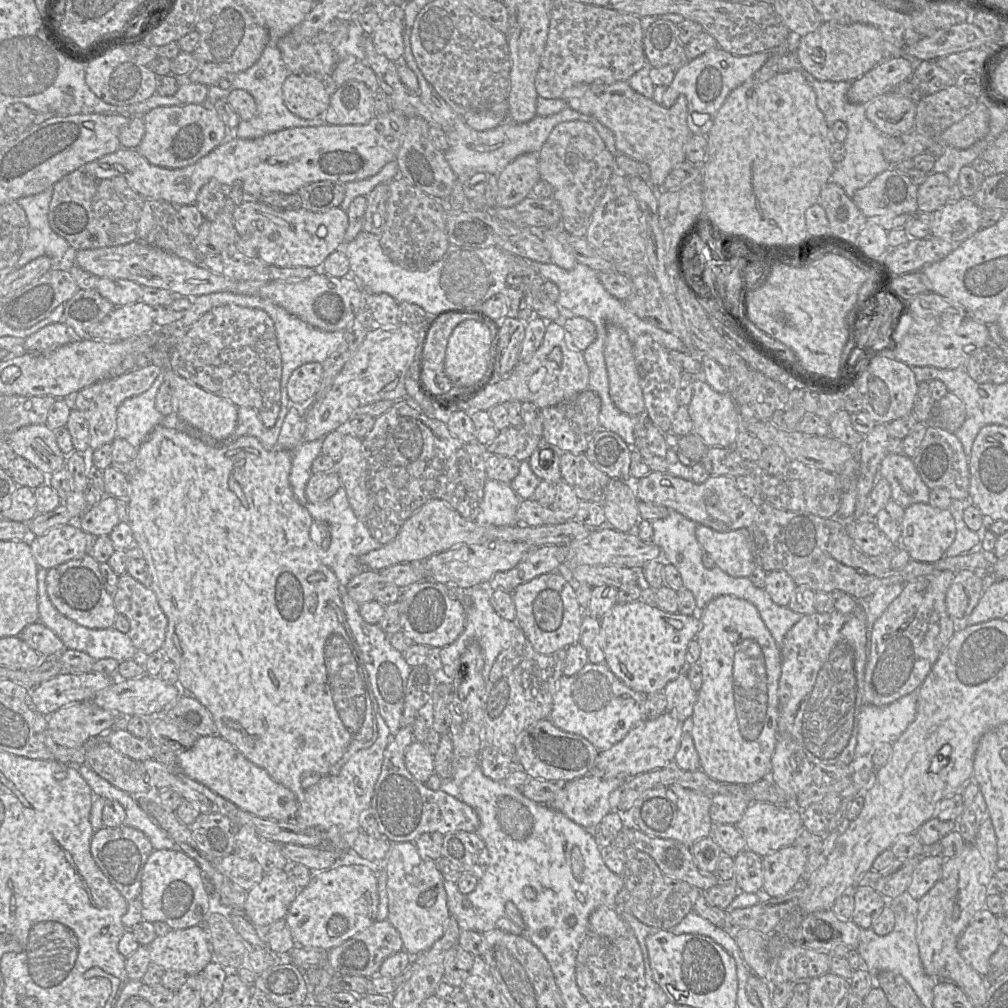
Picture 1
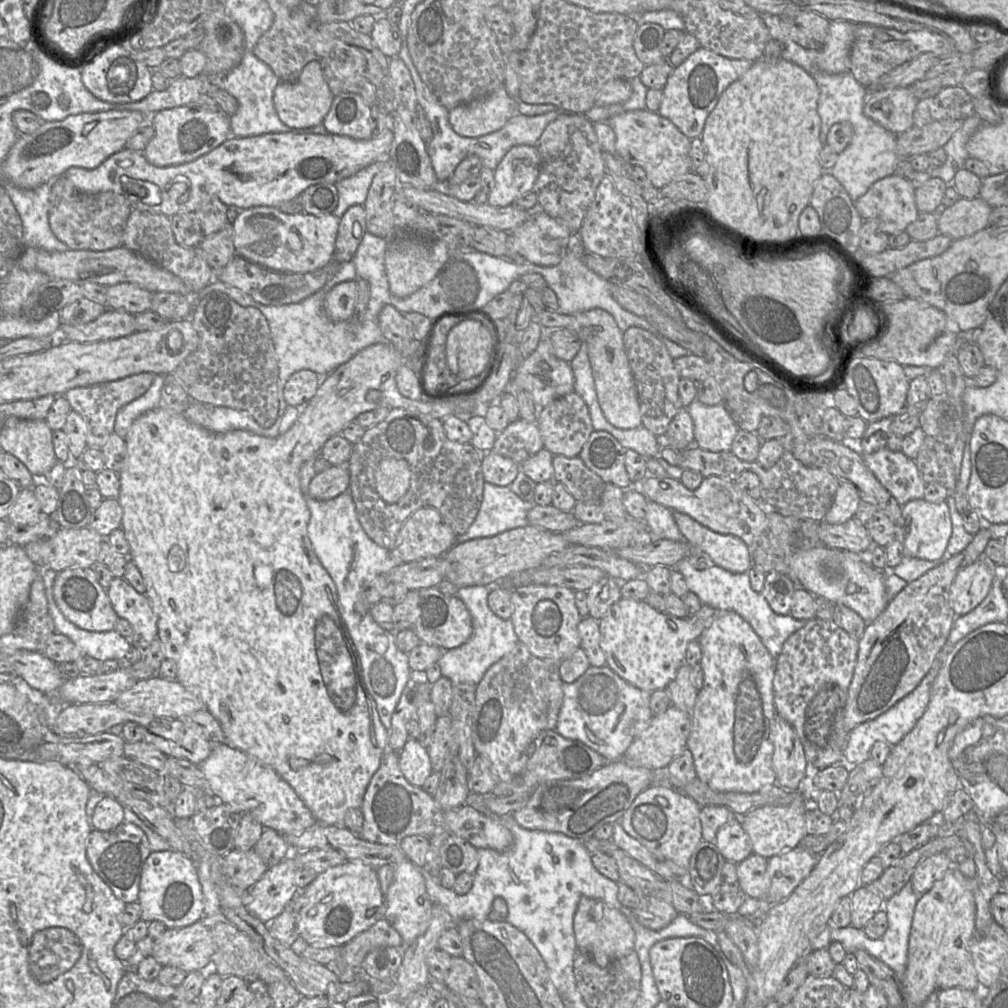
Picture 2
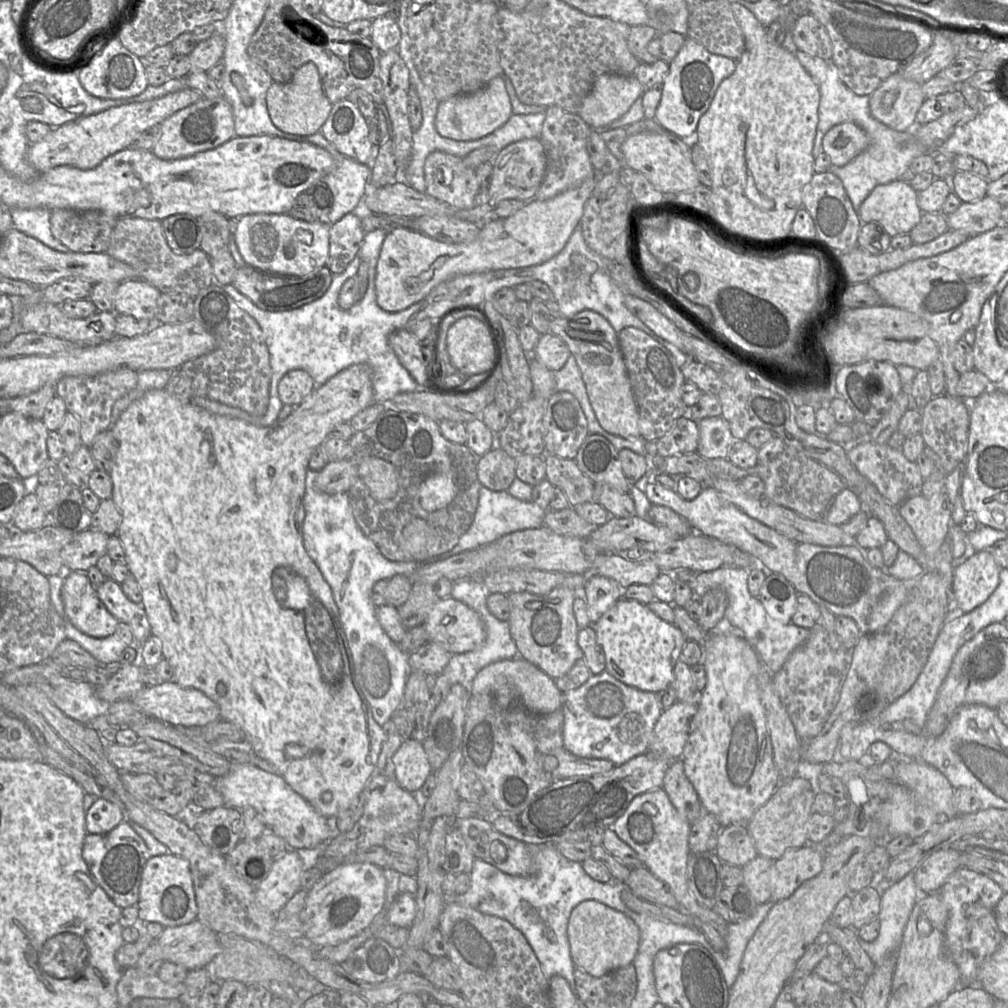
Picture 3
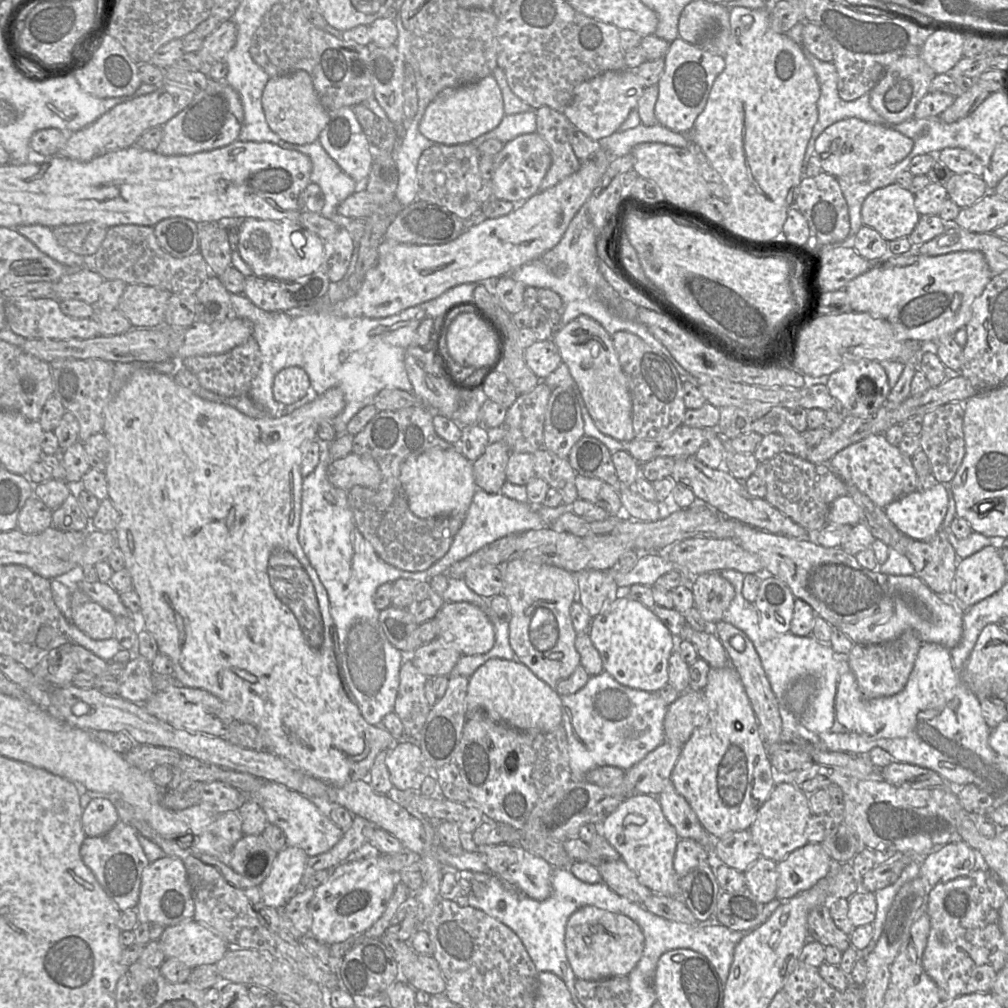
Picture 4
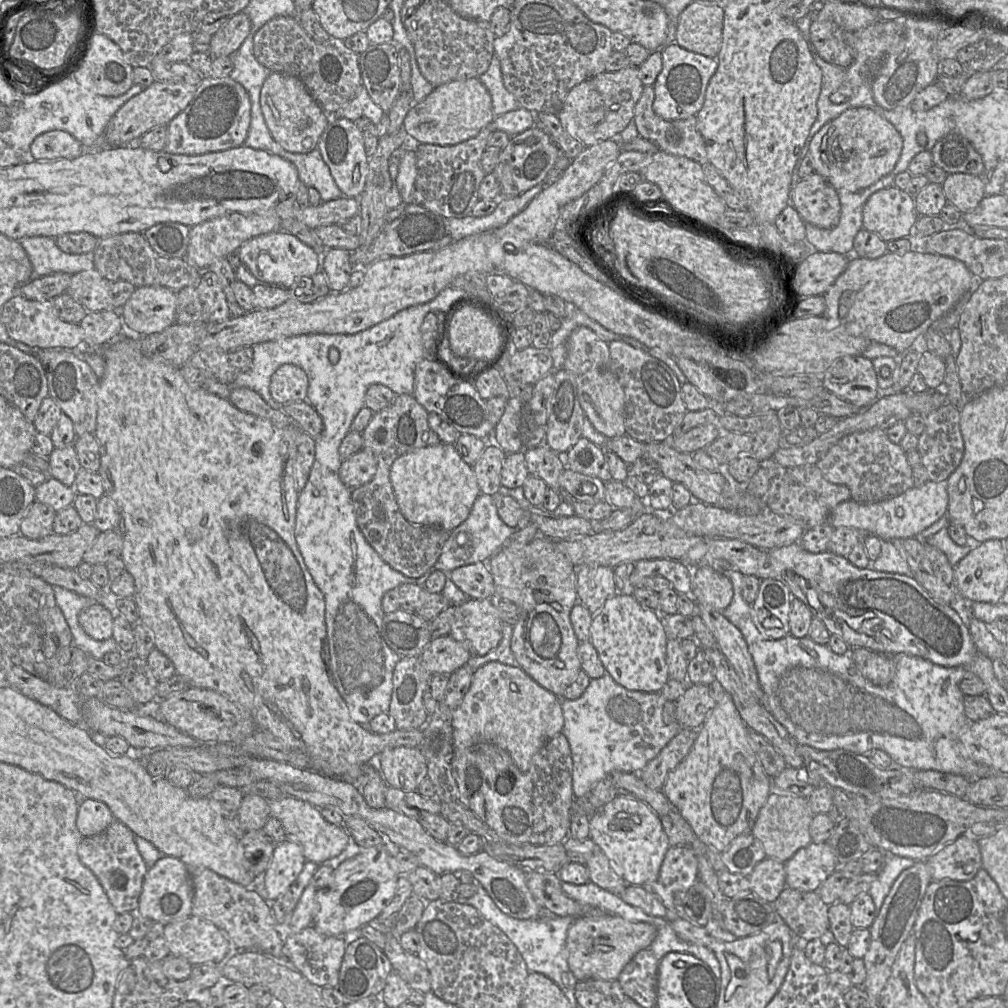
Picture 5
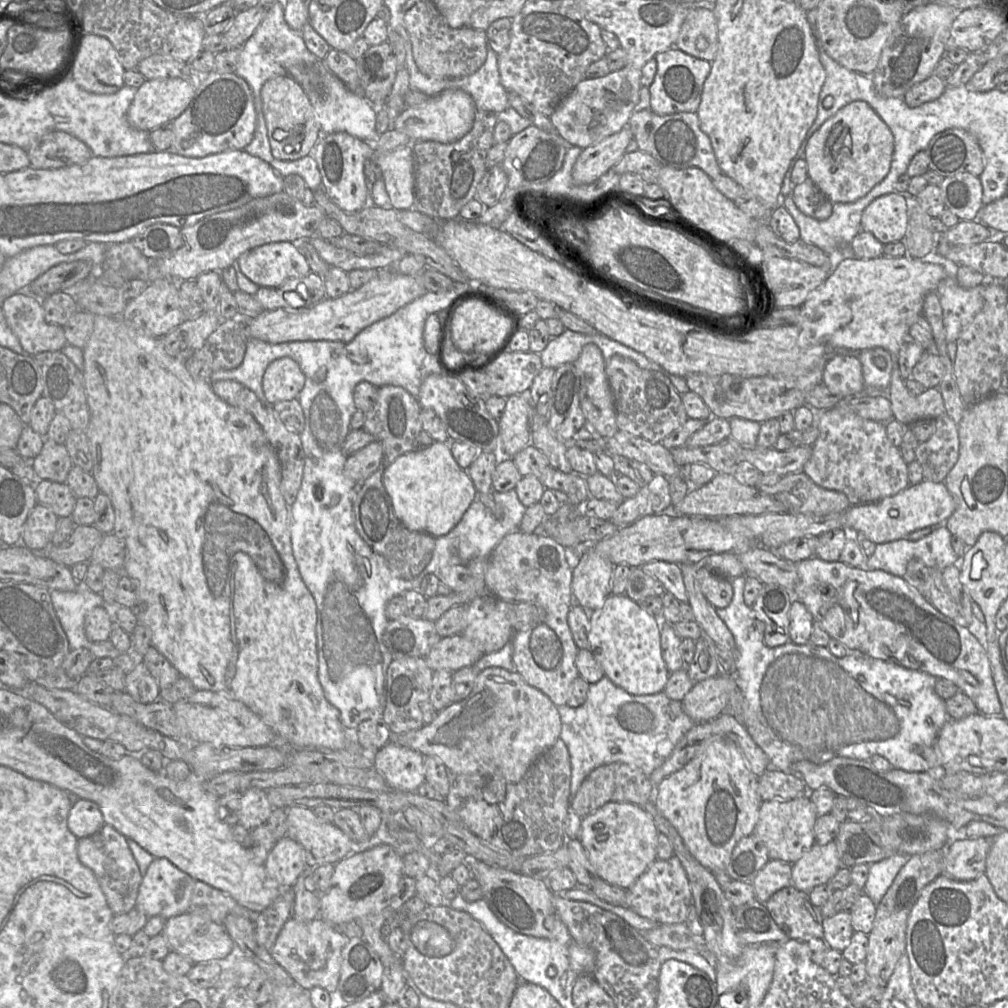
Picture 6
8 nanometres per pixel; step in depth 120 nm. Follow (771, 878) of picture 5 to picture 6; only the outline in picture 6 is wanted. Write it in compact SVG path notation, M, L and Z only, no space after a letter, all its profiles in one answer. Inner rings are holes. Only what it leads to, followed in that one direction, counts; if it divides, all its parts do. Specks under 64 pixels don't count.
M769 860L754 878L755 898L765 903L775 892L791 885L792 864Z

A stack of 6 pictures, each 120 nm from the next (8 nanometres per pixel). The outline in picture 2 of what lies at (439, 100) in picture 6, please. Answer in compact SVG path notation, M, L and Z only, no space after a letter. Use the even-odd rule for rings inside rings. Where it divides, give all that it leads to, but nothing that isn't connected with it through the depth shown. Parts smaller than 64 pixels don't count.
M503 84L483 98L451 109L449 122L463 137L480 137L501 129L517 112L517 100L508 94Z

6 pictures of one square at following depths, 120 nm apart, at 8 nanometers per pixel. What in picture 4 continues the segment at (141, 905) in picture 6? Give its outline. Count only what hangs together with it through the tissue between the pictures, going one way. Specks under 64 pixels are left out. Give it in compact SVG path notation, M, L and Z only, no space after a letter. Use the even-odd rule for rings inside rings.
M165 855L148 864L142 873L139 900L135 909L138 922L158 923L165 927L193 919L195 906L192 888L180 858Z

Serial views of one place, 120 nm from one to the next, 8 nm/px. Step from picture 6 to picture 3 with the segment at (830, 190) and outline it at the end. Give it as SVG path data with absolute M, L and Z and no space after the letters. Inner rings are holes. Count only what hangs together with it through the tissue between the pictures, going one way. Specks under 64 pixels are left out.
M844 122L832 127L823 137L822 147L831 159L833 167L849 163L869 145L866 132L852 122Z

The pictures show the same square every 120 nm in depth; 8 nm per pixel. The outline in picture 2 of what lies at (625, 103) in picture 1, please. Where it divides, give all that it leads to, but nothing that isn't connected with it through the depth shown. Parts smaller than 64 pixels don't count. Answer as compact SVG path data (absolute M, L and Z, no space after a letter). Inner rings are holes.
M648 109L632 110L613 116L608 121L616 135L618 157L633 166L640 166L652 185L661 189L692 171L691 139L685 136L669 119Z

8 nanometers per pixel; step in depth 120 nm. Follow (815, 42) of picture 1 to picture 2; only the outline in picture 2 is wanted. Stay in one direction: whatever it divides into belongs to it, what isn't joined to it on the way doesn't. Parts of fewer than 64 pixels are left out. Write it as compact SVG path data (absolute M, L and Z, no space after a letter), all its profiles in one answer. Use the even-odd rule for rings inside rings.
M830 21L825 44L818 50L816 58L821 71L828 74L849 72L855 25L848 21Z

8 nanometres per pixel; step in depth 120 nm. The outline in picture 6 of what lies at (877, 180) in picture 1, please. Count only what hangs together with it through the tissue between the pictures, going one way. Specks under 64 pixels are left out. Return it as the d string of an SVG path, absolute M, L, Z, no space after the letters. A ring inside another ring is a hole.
M891 192L873 200L863 211L862 231L872 233L882 244L902 241L907 231L911 194Z

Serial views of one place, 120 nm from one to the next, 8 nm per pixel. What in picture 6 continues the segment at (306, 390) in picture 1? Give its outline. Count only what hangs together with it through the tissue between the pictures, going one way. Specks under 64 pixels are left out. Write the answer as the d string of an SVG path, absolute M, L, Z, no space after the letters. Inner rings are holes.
M290 357L272 361L266 368L262 387L269 404L296 399L305 385L305 375Z

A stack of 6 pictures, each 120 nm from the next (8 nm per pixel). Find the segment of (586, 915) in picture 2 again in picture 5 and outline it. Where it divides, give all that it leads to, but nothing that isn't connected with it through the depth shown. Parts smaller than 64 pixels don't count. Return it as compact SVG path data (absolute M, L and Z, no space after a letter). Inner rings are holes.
M613 914L575 918L567 931L566 959L578 981L617 980L625 965L642 949L650 947L657 935L655 926L631 922Z

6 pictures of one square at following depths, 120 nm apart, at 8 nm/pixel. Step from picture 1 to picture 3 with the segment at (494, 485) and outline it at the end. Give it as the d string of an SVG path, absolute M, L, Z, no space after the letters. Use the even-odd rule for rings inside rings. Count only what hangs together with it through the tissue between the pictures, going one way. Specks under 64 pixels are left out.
M482 486L479 490L478 505L471 526L460 537L457 545L447 552L447 557L444 559L464 551L480 548L516 531L540 528L544 525L544 518L548 510L532 501L523 502L510 495L508 491L492 491Z

